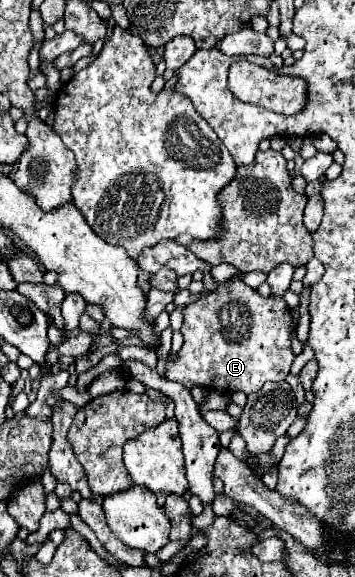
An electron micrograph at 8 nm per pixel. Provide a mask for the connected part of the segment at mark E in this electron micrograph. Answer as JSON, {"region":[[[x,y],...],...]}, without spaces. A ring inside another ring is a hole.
{"region":[[[242,278],[234,284],[218,284],[216,292],[202,296],[184,310],[184,346],[174,362],[166,364],[164,378],[180,382],[186,390],[194,386],[252,394],[266,382],[280,382],[290,372],[294,362],[290,346],[292,318],[284,300],[260,296],[246,286]]]}

